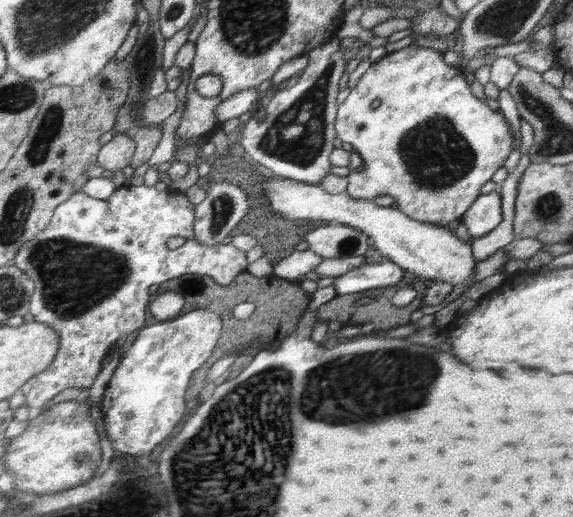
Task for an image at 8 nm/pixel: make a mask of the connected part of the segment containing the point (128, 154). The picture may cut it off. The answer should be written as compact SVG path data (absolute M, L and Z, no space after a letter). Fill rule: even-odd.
M116 134L108 143L102 145L97 164L100 164L103 170L122 170L131 164L136 146L135 139L129 135Z

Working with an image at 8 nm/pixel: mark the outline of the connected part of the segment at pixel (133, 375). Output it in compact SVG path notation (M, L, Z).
M200 308L140 329L109 380L100 405L101 417L115 452L148 455L184 419L185 392L195 370L214 353L223 334L219 314Z

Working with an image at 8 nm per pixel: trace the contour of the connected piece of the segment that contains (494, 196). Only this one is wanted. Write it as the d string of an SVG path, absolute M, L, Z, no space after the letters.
M497 190L483 192L461 218L461 224L475 238L494 230L502 220L501 196Z

